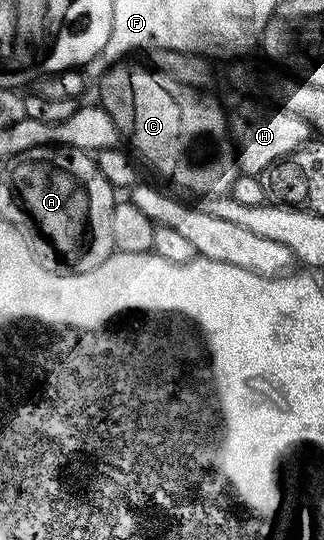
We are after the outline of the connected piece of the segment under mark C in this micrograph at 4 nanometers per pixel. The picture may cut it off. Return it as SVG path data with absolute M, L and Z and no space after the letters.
M115 64L102 75L100 81L97 83L98 94L102 99L100 99L100 105L103 110L108 112L108 116L112 116L112 120L118 125L119 131L124 135L128 141L134 145L133 153L137 155L143 163L147 162L160 177L166 182L171 182L174 186L179 186L182 190L187 190L190 194L203 194L206 198L211 198L211 200L217 199L219 196L229 195L230 190L234 186L234 181L238 178L240 173L238 168L238 159L236 157L236 147L234 145L234 140L230 132L228 125L228 114L227 111L222 111L216 103L210 98L205 98L203 91L201 89L195 88L193 86L185 86L180 84L176 80L172 80L166 74L161 74L159 70L151 68L149 65L143 64L143 66L126 66L127 64Z

